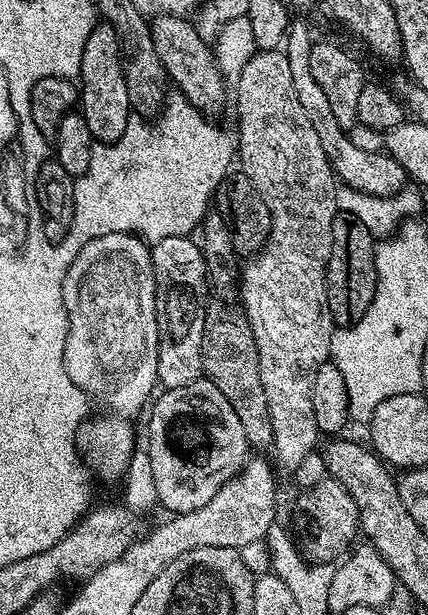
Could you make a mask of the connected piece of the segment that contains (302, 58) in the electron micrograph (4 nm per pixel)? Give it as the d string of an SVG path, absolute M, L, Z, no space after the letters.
M293 22L286 34L286 54L290 61L290 77L294 77L294 93L298 93L298 102L310 117L310 125L314 125L314 133L318 133L318 141L322 141L322 153L326 153L332 173L344 185L366 185L373 195L388 196L398 194L406 187L404 166L392 155L380 151L367 151L359 147L352 139L347 139L345 128L334 121L334 113L330 113L330 101L318 81L314 81L314 73L310 73L310 49L314 42L312 31L304 23Z

